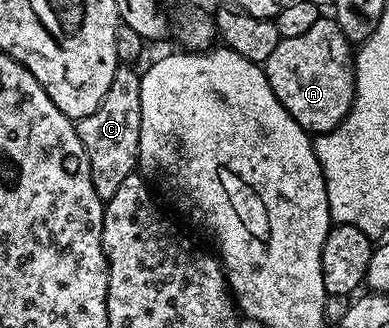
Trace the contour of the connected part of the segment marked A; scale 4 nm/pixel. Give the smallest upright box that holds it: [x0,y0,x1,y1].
[263,16,357,135]

